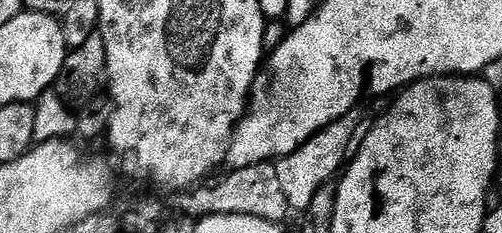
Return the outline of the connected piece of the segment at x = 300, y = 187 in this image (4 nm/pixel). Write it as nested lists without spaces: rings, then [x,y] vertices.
[[[359,107],[352,109],[351,112],[334,121],[329,127],[325,127],[317,135],[310,137],[297,151],[278,158],[274,162],[278,179],[282,184],[282,190],[285,191],[291,211],[306,210],[316,198],[317,191],[321,190],[321,187],[325,187],[327,182],[330,182],[348,164],[353,142],[360,136],[361,130],[364,128],[361,110],[362,108]]]

